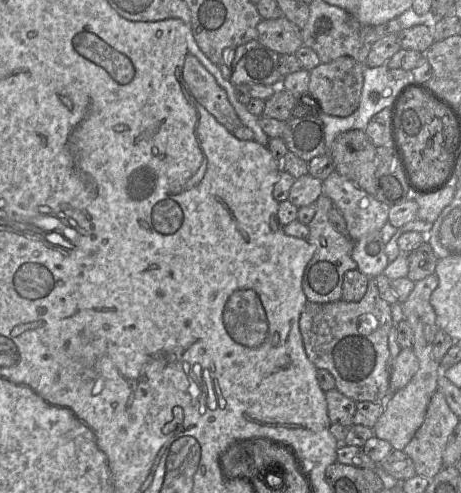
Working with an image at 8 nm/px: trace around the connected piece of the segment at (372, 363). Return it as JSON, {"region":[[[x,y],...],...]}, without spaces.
{"region":[[[369,277],[368,289],[360,301],[308,301],[299,319],[309,360],[318,370],[329,371],[335,379],[336,389],[356,402],[385,403],[391,395],[389,332],[393,326],[391,305],[380,297],[375,277]]]}

